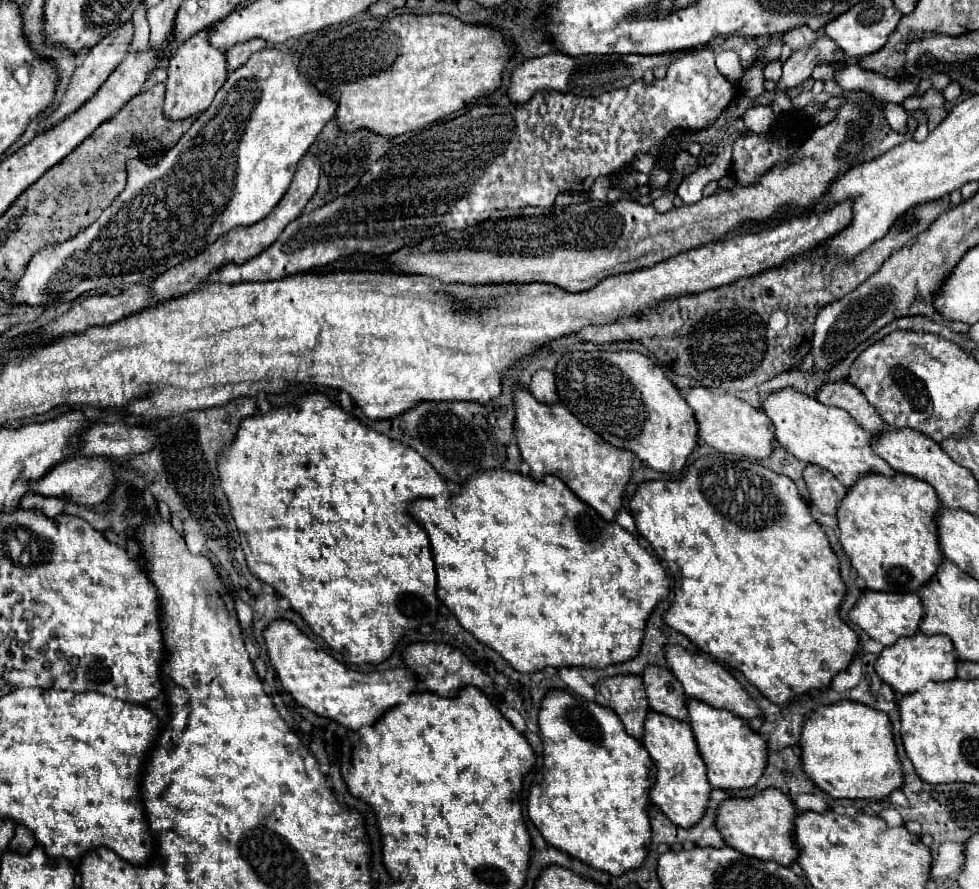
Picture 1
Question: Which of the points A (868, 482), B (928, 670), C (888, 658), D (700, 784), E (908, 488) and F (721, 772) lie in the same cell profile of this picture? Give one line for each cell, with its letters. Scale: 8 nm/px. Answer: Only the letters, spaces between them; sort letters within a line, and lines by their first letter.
A E
B C
D
F

